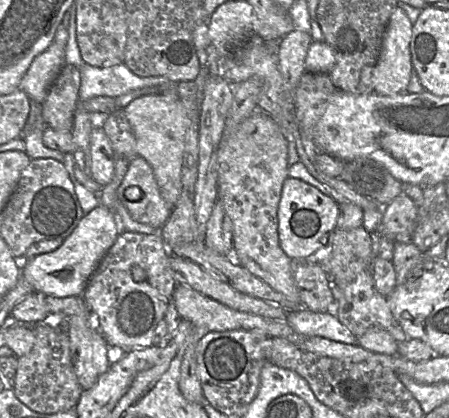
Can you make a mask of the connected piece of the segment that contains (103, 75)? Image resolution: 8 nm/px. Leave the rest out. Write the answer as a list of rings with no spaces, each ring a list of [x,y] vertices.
[[[84,63],[79,70],[81,101],[100,96],[113,97],[117,107],[124,109],[132,100],[143,95],[177,93],[178,82],[171,82],[164,76],[138,76],[125,63],[106,68]]]

